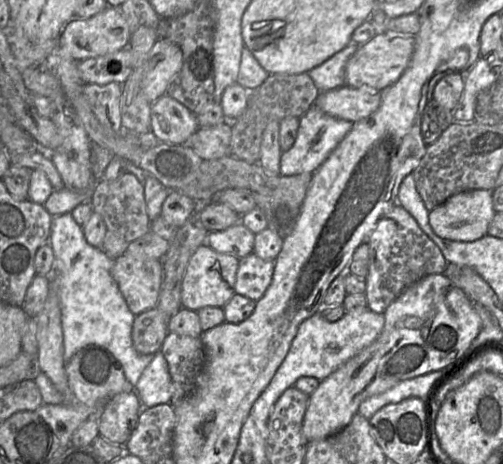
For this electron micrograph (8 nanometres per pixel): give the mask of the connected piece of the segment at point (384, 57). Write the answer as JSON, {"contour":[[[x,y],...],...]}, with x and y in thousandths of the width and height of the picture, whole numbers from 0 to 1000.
{"contour":[[[755,71],[724,95],[696,123],[686,144],[686,183],[759,196],[783,181],[811,144],[825,106],[827,75]]]}

